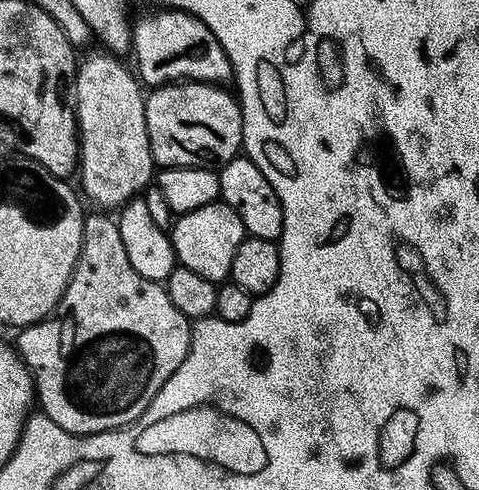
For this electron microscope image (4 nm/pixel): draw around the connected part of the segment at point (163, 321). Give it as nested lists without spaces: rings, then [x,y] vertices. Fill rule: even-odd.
[[[102,210],[95,211],[95,213],[95,216],[92,216],[92,214],[86,216],[80,258],[76,262],[74,273],[60,298],[60,302],[49,316],[45,316],[40,322],[29,324],[27,328],[21,329],[17,333],[18,344],[16,343],[16,351],[22,357],[23,362],[26,363],[31,378],[34,379],[37,407],[48,418],[52,418],[52,422],[56,426],[60,426],[60,430],[71,432],[77,436],[91,436],[97,432],[107,432],[113,428],[125,428],[127,424],[131,424],[150,405],[152,398],[156,398],[160,386],[164,386],[168,382],[168,378],[172,378],[172,374],[178,369],[180,362],[184,362],[184,358],[190,349],[190,329],[192,327],[192,320],[172,304],[172,299],[169,298],[165,287],[159,281],[144,278],[139,272],[132,270],[132,262],[128,262],[128,253],[124,251],[124,242],[120,238],[117,219]]]

